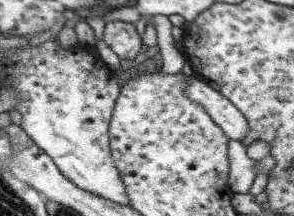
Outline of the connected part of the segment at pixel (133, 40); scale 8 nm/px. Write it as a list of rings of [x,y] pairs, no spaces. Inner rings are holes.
[[[110,21],[106,23],[103,40],[120,59],[134,59],[142,49],[142,39],[134,23]]]

